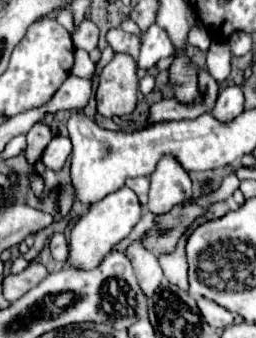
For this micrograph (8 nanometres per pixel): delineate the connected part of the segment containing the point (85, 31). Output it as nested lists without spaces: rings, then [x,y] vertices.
[[[85,17],[79,27],[73,33],[73,43],[77,49],[85,49],[85,51],[93,51],[97,47],[97,39],[99,39],[99,29],[97,25]]]

